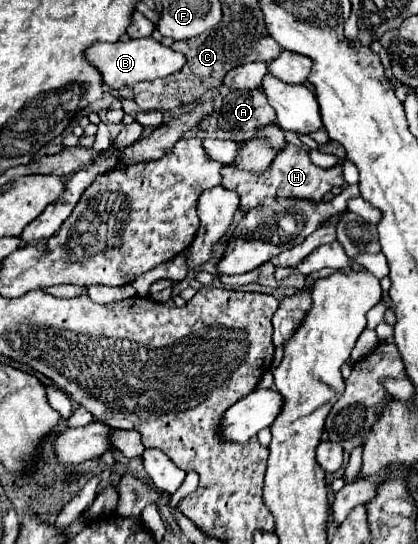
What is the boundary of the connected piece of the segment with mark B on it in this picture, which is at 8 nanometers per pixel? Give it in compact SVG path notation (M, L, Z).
M138 38L128 42L114 42L114 44L94 44L86 50L86 58L102 72L104 82L110 88L132 88L138 82L144 80L156 80L166 78L174 72L180 72L186 64L186 56L182 52L174 52L172 48L164 46L162 42L156 42L154 38Z

